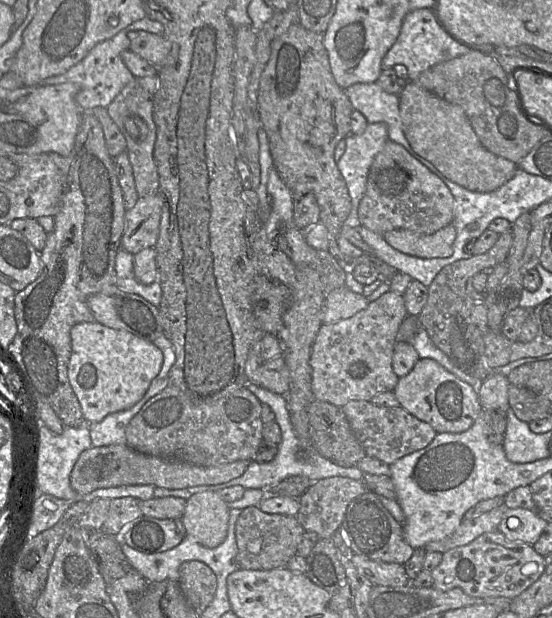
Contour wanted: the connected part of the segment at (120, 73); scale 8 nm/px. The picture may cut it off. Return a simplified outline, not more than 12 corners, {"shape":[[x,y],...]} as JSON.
{"shape":[[145,16],[40,86],[75,83],[81,111],[107,108],[135,77],[128,33],[164,34]]}

